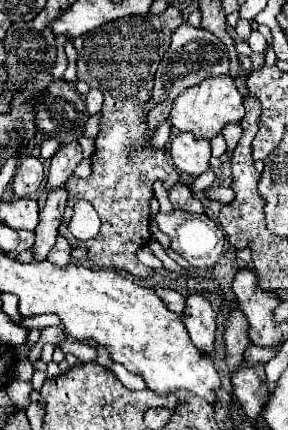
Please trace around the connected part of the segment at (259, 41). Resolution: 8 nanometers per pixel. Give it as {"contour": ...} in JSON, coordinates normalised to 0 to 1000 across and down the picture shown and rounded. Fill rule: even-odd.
{"contour":[[[882,70],[875,74],[875,84],[861,88],[861,102],[868,102],[868,116],[882,121],[882,126],[917,126],[924,121],[924,88],[896,74],[896,70]]]}

